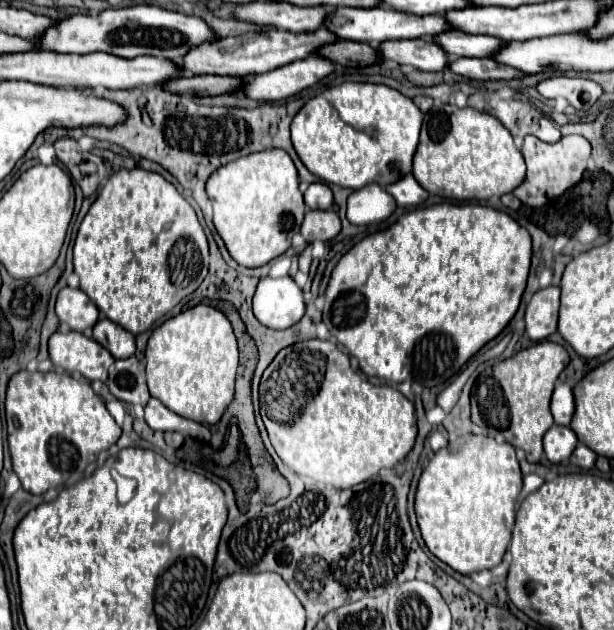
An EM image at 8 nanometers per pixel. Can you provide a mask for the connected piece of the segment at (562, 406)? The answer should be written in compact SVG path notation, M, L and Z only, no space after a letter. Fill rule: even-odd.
M558 383L554 387L550 411L552 411L554 423L570 425L570 419L574 413L574 397L572 397L572 387L568 383Z

